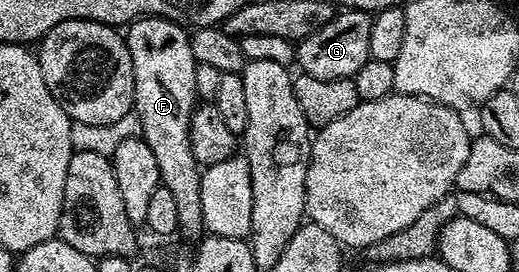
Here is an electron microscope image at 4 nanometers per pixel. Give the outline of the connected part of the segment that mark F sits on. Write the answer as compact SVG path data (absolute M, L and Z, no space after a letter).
M143 16L134 20L124 32L128 54L132 54L132 74L134 75L134 106L133 111L138 117L143 140L148 142L148 150L156 157L156 166L160 166L162 175L161 187L171 192L178 208L178 232L181 235L198 238L203 235L204 210L200 210L200 182L202 172L200 165L192 154L190 145L190 119L196 107L196 70L198 63L192 58L190 32L185 27L162 16Z

